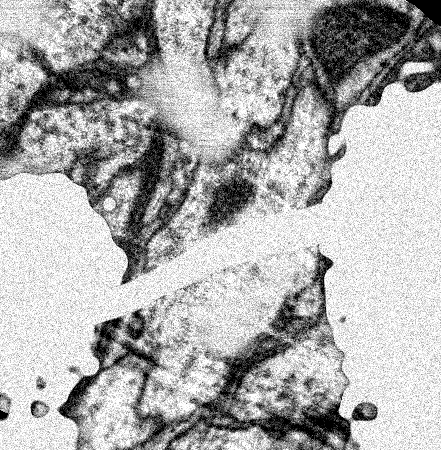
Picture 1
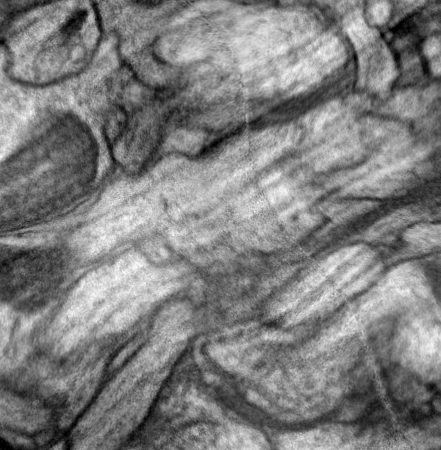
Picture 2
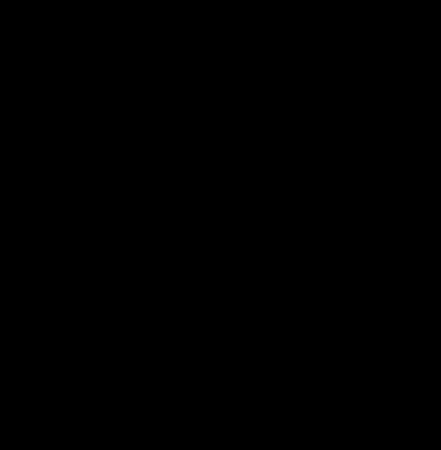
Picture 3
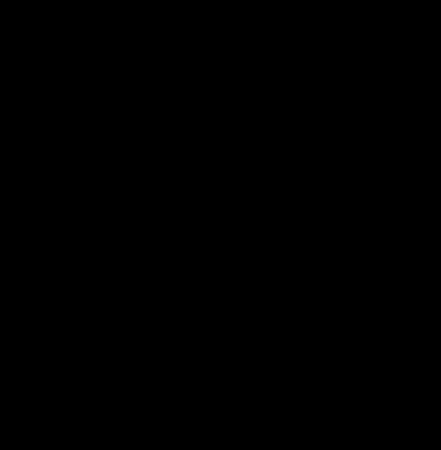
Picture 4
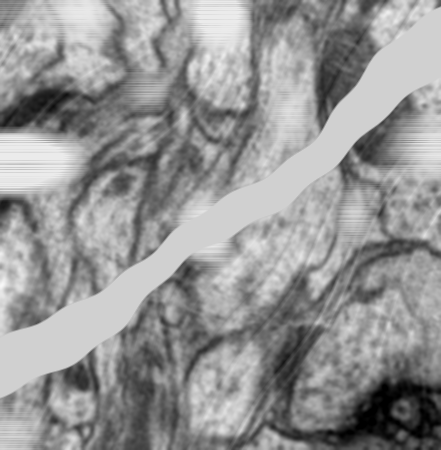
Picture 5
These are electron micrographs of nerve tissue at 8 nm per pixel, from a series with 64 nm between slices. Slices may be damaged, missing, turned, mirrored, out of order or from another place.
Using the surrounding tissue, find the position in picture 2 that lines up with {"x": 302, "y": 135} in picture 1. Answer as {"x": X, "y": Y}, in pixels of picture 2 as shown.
{"x": 120, "y": 224}

